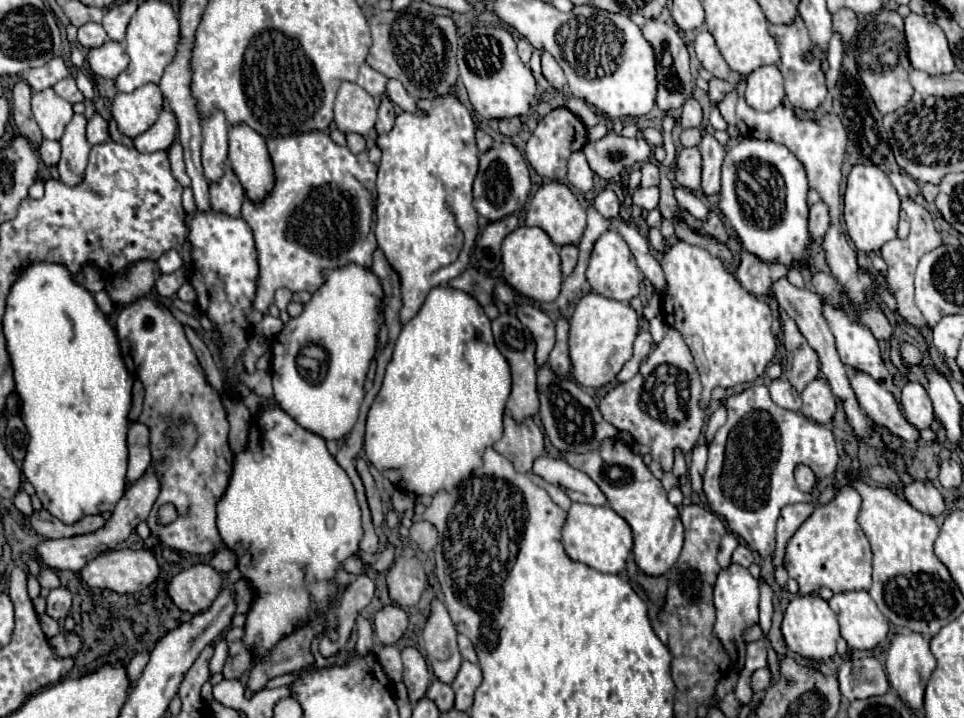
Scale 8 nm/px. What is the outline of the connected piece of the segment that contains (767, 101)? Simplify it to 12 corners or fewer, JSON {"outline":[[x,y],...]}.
{"outline":[[777,66],[747,76],[745,100],[753,110],[773,110],[785,98]]}

